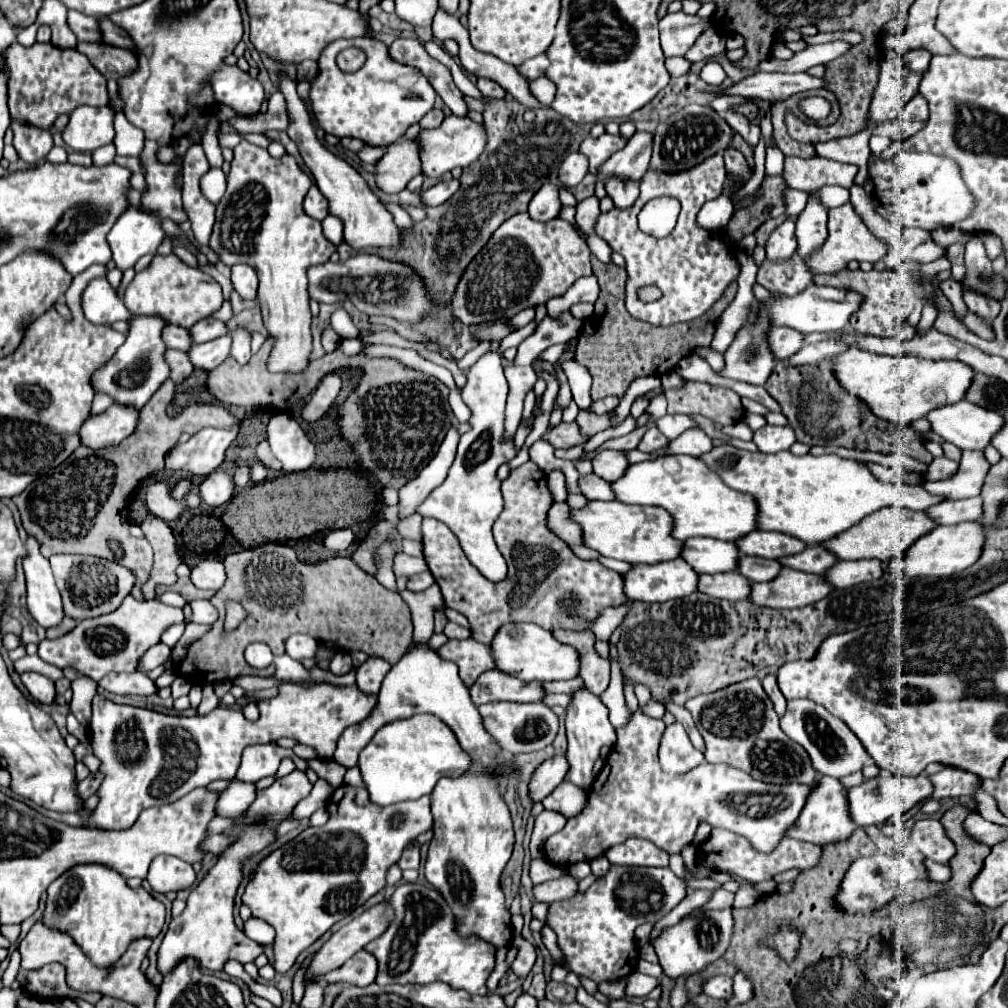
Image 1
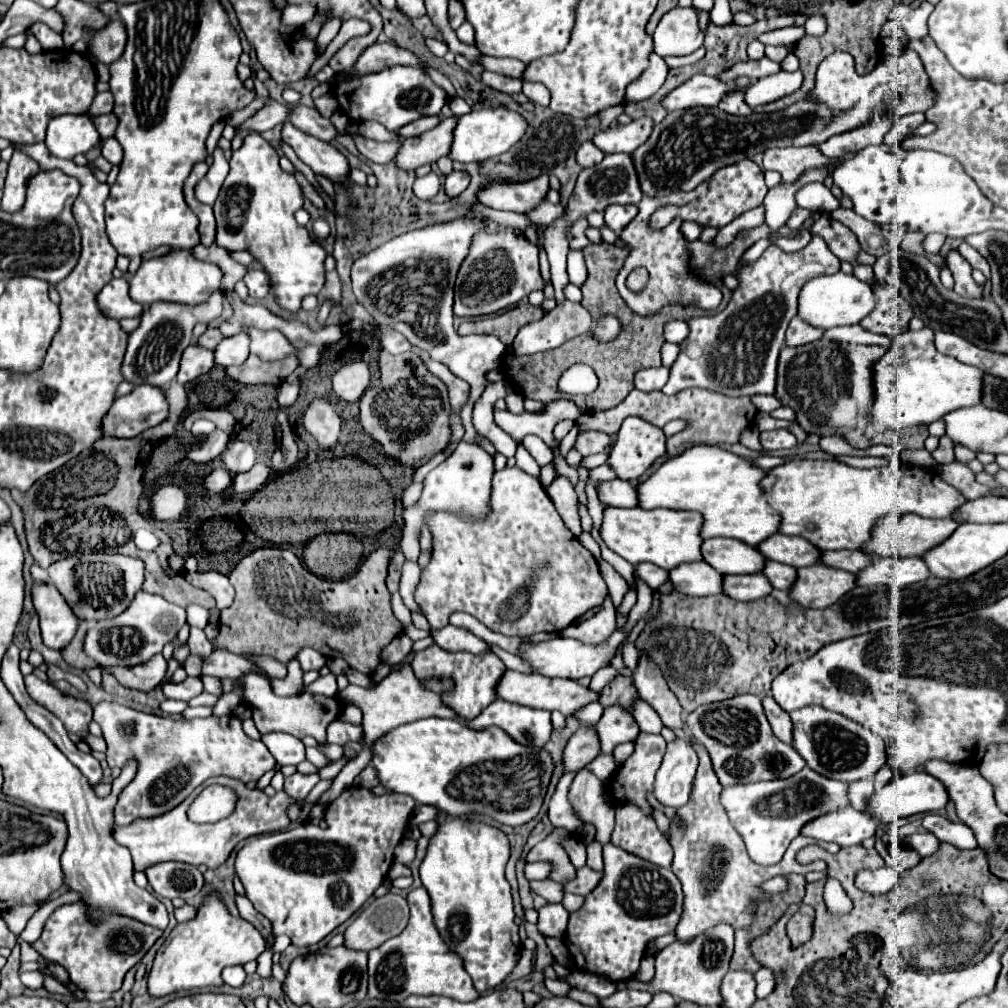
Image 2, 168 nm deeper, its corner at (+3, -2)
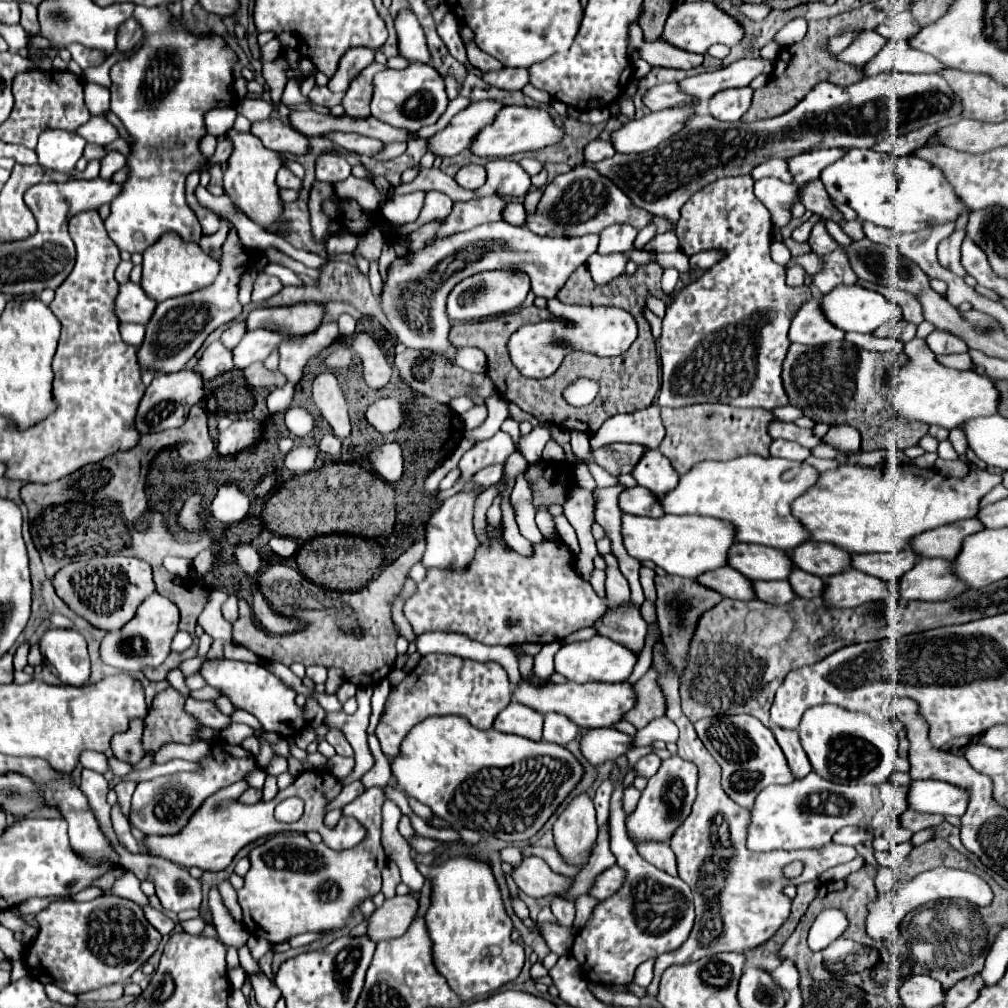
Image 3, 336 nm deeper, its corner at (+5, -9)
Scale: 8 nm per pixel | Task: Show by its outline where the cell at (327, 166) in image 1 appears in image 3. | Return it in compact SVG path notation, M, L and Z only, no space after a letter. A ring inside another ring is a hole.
M277 110L269 118L251 123L251 133L263 141L263 145L277 153L307 153L307 139L293 127L285 125L277 115Z

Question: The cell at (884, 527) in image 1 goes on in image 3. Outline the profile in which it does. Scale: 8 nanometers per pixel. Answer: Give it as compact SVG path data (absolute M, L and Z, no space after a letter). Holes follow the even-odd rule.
M961 519L959 523L951 523L947 527L937 527L931 531L925 531L923 535L917 535L911 541L911 549L915 549L921 557L943 557L943 559L955 559L961 551L963 539L967 535L983 531L983 523L973 519Z

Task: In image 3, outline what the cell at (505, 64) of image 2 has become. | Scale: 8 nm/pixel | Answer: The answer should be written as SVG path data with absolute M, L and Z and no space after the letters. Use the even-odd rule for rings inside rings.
M473 41L465 43L465 47L467 47L469 63L471 63L475 69L479 69L479 71L499 71L499 69L503 67L495 57L483 53L483 51L473 43Z

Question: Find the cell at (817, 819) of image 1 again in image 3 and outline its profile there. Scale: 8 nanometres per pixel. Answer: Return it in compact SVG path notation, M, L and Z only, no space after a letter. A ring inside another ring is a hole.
M845 827L833 835L833 841L839 845L857 845L857 843L867 841L867 839L871 841L873 835L869 835L867 831L859 829L859 827Z

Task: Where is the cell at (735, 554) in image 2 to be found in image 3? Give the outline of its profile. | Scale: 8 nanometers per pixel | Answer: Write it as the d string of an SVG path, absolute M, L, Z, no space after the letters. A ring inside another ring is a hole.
M735 543L731 547L729 565L753 581L787 579L795 569L787 551L779 551L765 545L749 545L749 543Z

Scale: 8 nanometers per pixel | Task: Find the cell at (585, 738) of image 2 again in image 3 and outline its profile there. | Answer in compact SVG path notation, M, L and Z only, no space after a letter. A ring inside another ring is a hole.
M589 729L581 739L581 751L593 765L601 765L607 759L615 761L619 755L625 755L631 747L633 747L633 737L627 733L621 733L617 729Z

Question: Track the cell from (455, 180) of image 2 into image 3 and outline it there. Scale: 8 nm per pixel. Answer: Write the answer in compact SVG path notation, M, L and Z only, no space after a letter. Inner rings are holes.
M465 165L455 175L455 179L465 189L479 189L479 187L483 187L483 183L487 179L487 173L485 173L485 167L483 165Z

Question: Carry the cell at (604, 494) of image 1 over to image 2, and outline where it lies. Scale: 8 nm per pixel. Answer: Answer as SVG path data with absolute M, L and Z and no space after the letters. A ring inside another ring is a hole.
M623 480L601 482L597 486L597 496L607 506L621 506L621 508L637 506L637 494L635 494L633 484L623 482Z

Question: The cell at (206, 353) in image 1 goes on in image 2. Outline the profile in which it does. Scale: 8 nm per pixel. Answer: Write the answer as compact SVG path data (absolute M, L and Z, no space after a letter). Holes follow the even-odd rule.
M243 332L231 338L223 338L221 344L217 344L217 348L213 350L215 364L219 366L241 364L247 356L249 356L249 338Z

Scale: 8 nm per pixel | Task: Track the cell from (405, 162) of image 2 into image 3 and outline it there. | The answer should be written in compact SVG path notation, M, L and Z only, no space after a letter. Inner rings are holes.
M473 101L467 109L459 111L443 131L429 139L429 151L433 151L437 157L461 153L463 149L471 147L475 135L483 127L493 123L501 109L503 103L499 101Z

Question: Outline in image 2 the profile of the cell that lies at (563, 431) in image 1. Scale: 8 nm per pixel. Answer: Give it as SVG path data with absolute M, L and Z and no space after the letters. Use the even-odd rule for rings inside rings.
M587 430L587 432L579 432L577 434L577 440L575 440L573 448L581 456L591 456L591 454L603 452L609 444L611 444L611 436L609 434L597 432L597 430Z

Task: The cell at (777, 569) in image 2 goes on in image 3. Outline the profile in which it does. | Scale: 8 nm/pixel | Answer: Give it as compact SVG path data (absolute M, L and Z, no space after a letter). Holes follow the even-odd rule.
M795 569L789 577L789 583L793 587L793 591L803 597L803 599L813 599L813 597L821 597L825 591L825 581L823 577L811 575L803 569Z

